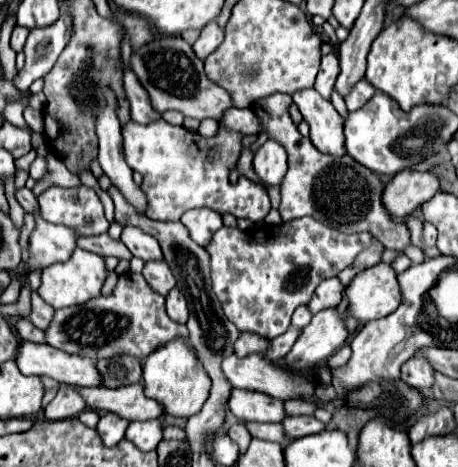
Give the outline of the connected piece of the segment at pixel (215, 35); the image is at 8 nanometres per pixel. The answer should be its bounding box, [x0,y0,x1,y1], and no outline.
[194,21,224,59]

